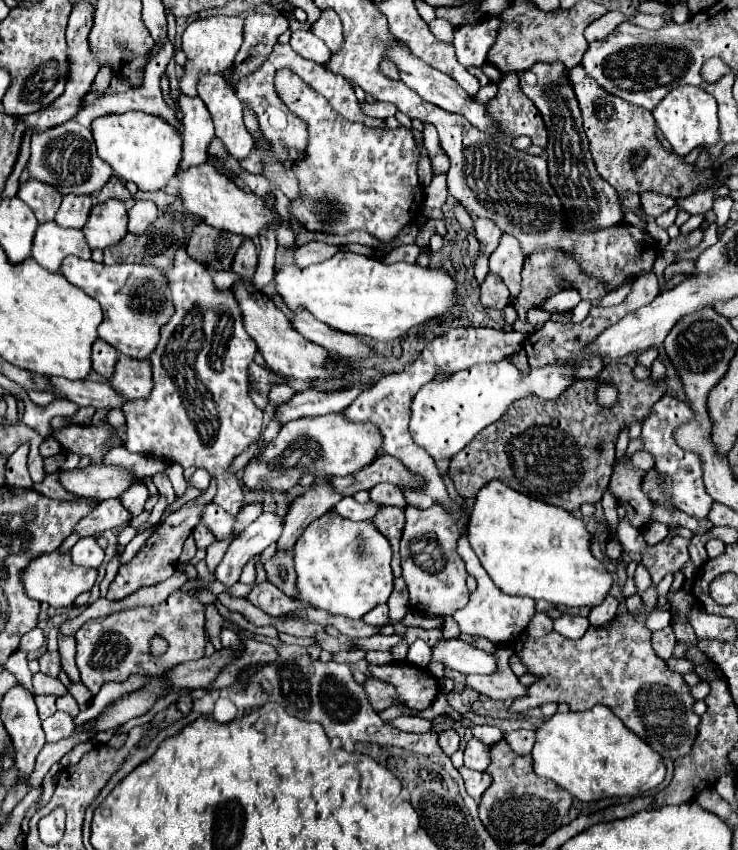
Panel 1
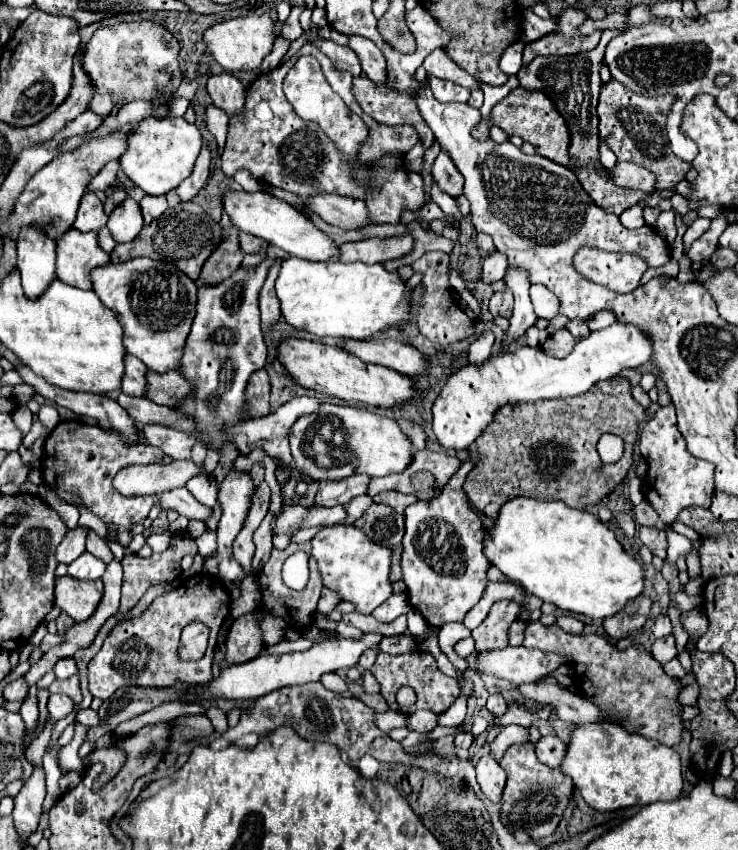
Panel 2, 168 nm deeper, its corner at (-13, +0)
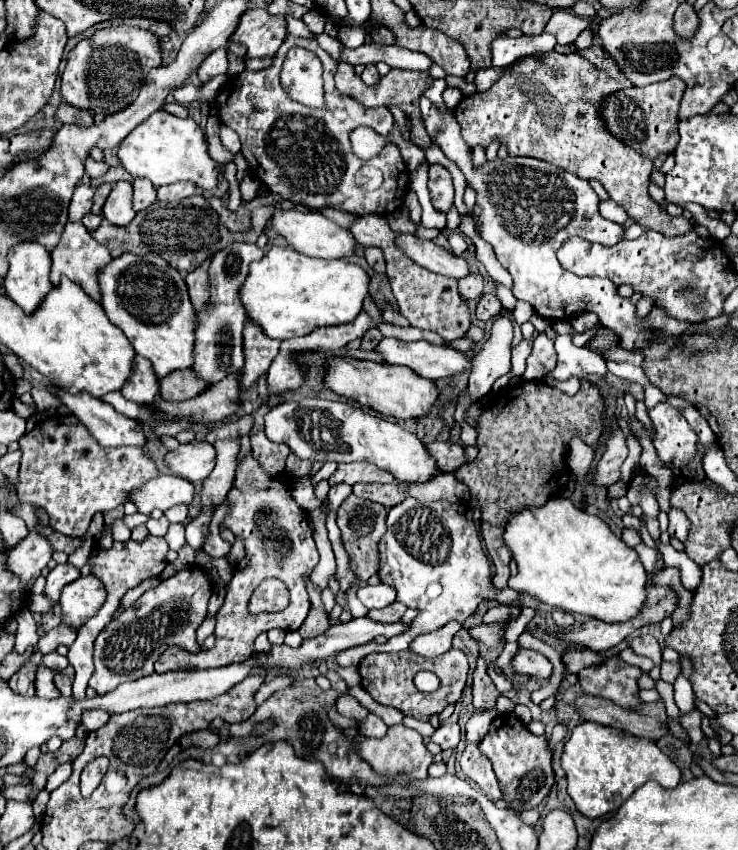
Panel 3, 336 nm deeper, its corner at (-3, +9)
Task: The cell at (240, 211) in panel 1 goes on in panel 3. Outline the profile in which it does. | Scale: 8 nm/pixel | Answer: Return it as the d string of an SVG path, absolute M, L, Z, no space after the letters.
M274 207L274 215L270 217L272 229L282 235L288 245L308 257L322 257L322 259L342 259L354 253L354 237L348 229L338 227L334 221L326 219L322 213L314 211L296 211L296 209L282 209Z

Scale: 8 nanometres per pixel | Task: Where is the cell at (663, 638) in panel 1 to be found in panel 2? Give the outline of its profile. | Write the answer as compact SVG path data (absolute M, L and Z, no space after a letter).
M666 636L666 638L660 638L652 644L652 650L650 650L652 658L658 660L660 664L666 664L670 662L674 656L676 656L676 644L674 644L674 636Z

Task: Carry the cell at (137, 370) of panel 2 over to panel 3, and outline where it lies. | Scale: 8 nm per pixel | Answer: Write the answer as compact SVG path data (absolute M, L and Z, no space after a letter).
M140 355L134 357L134 371L120 393L136 403L156 403L160 399L158 377L154 375L150 361L142 359Z

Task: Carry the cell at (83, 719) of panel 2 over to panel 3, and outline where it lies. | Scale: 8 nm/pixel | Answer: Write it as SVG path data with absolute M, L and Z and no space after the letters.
M84 711L82 713L82 725L88 729L88 731L94 731L94 729L100 729L102 725L106 725L110 719L110 713L104 713L104 711Z

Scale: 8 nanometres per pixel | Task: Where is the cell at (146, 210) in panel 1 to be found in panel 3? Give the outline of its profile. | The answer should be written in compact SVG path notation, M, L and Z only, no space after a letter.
M134 179L134 211L142 211L156 201L156 189L146 179Z

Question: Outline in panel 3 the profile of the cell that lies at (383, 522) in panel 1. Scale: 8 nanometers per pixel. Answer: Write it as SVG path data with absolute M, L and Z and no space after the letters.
M350 495L338 509L338 527L342 531L344 547L350 555L350 567L362 581L368 581L378 573L378 543L386 533L386 513L386 507L382 507L380 503L366 501L356 495Z

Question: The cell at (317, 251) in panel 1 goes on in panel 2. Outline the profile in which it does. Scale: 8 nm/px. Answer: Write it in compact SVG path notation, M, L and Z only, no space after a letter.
M410 234L390 238L366 238L360 242L346 242L340 246L342 262L378 264L394 258L402 258L414 250L414 238Z

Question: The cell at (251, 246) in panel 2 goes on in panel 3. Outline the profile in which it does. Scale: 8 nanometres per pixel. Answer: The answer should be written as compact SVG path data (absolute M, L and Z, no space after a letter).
M210 197L208 199L210 207L214 207L214 211L220 215L222 219L222 225L226 229L230 229L232 233L244 233L244 231L250 231L252 227L252 221L250 221L250 205L240 205L236 211L230 211L228 207L222 205L220 197Z

